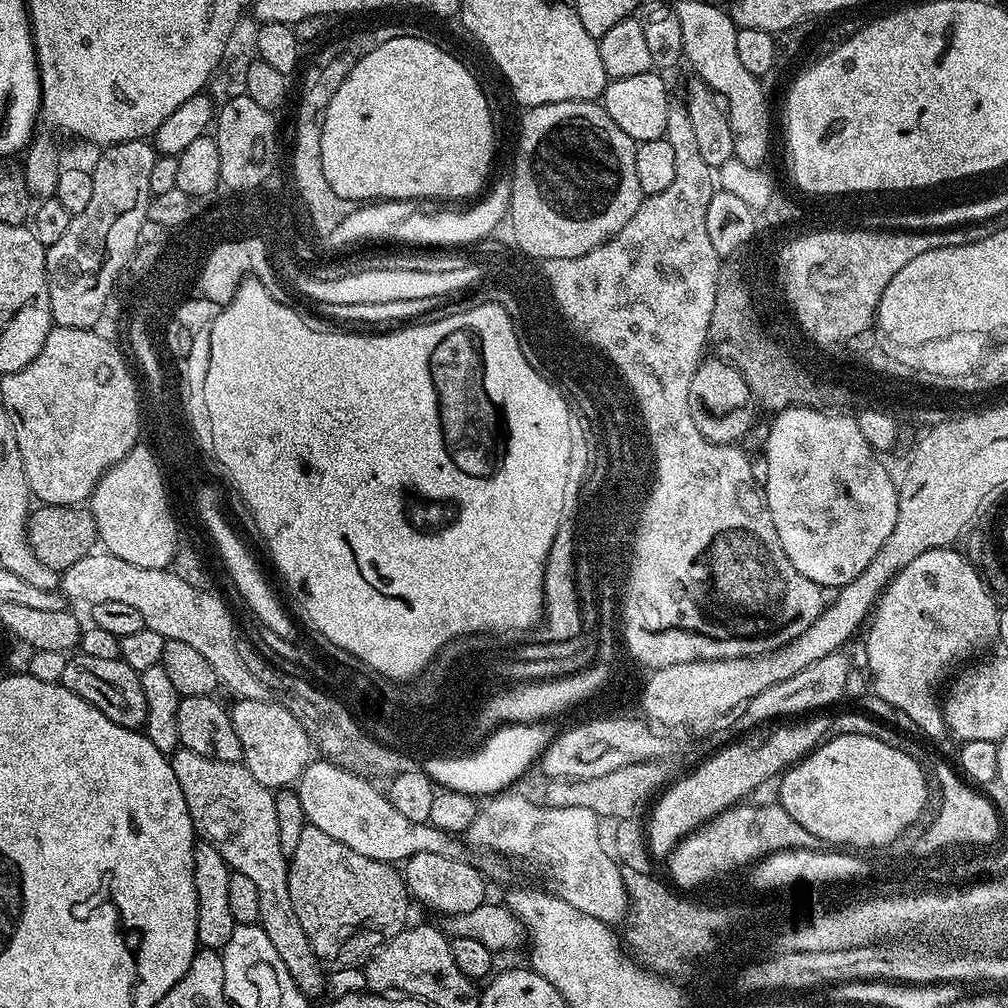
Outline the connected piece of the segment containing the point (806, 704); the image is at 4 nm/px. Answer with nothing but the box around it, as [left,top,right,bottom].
[743,651,848,730]

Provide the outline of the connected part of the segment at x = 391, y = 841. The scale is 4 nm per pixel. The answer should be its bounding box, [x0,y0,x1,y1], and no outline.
[296,760,465,864]

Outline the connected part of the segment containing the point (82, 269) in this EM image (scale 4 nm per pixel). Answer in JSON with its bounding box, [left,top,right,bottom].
[44,139,158,329]

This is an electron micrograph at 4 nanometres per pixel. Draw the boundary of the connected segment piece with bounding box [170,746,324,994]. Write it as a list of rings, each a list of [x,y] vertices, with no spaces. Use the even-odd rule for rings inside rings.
[[[180,746],[171,753],[174,778],[182,786],[186,798],[192,827],[207,843],[213,844],[222,854],[232,872],[246,874],[258,890],[261,928],[266,930],[266,938],[274,942],[278,958],[286,962],[286,970],[306,994],[313,994],[324,984],[322,965],[317,960],[298,914],[290,902],[288,885],[288,865],[290,860],[282,854],[282,842],[278,834],[278,810],[273,789],[267,788],[254,778],[243,763],[231,764],[194,754]]]

